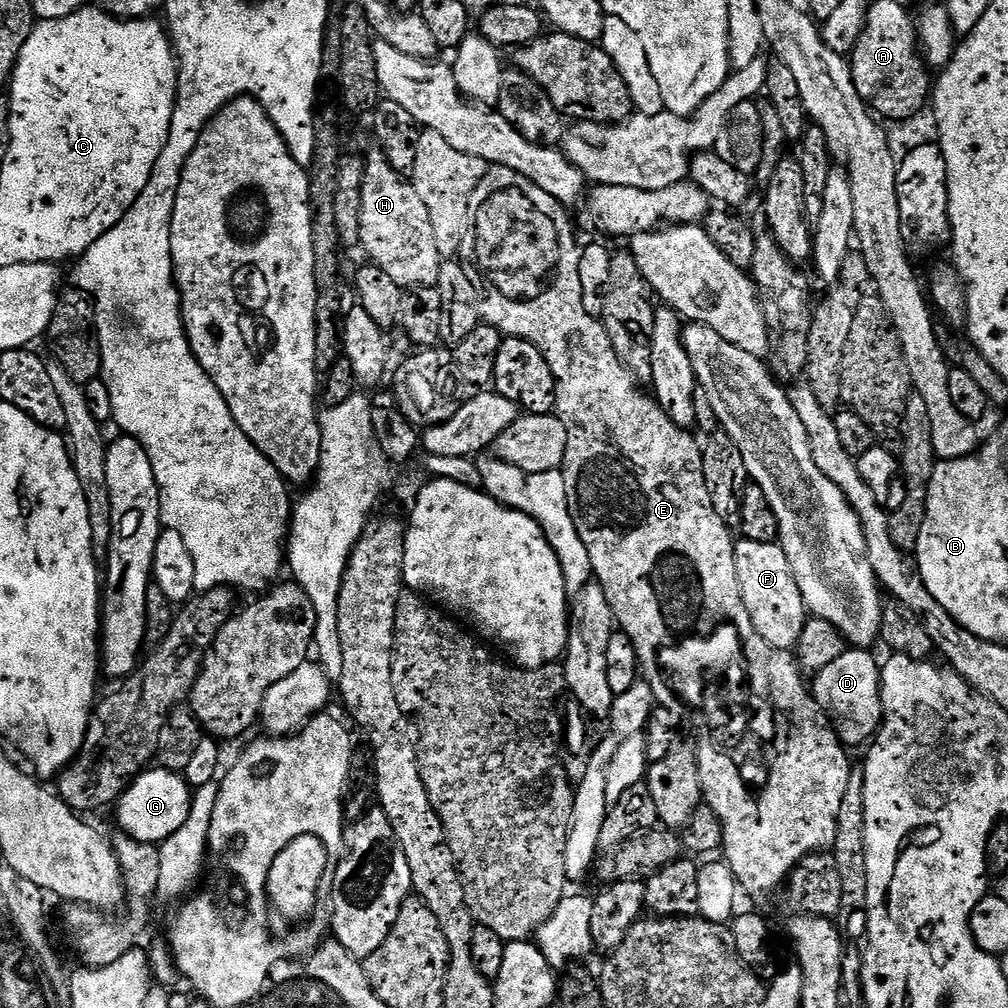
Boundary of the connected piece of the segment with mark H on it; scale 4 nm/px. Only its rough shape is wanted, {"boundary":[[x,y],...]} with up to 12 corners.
{"boundary":[[366,156],[359,247],[398,286],[431,288],[442,257],[418,190]]}

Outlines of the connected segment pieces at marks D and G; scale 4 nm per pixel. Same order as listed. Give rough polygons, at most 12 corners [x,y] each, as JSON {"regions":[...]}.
{"regions":[[[849,650],[815,673],[816,703],[846,746],[880,731],[880,670]],[[159,766],[115,805],[119,831],[161,845],[186,822],[194,792]]]}

